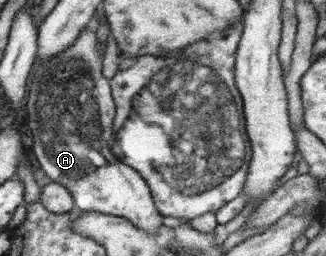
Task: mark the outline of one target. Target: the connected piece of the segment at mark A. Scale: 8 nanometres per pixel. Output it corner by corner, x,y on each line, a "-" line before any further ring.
88,25
81,30
73,45
58,52
56,57
49,58
29,77
26,126
30,127
30,134
34,136
34,154
46,178
50,178
50,182
61,183
71,192
75,209
124,217
145,233
155,233
163,224
150,187
135,168
122,163
118,152
108,146
108,141
115,135
113,120
116,106
110,82
102,74
103,58
99,46
101,44
94,28

